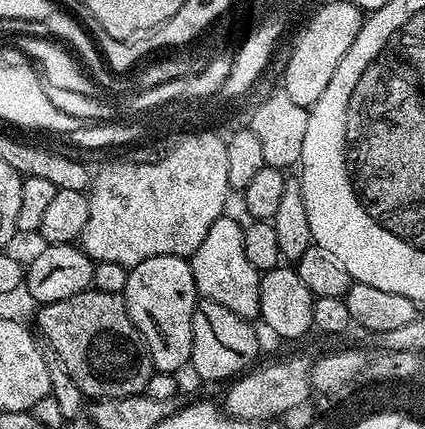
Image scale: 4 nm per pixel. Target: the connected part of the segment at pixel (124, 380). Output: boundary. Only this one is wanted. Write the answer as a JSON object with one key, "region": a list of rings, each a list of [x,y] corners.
{"region":[[[91,289],[64,297],[64,301],[41,304],[37,310],[37,334],[46,338],[45,346],[56,351],[68,377],[76,381],[87,400],[119,399],[145,392],[155,372],[154,362],[136,325],[132,325],[132,317],[128,317],[122,295]]]}

